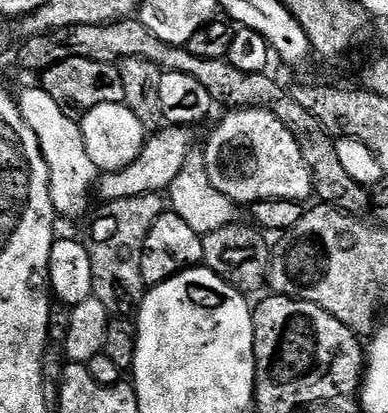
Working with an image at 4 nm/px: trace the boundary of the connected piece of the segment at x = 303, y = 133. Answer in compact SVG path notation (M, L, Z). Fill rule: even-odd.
M134 17L125 18L122 22L106 22L105 24L77 24L69 28L54 30L48 34L38 34L32 38L22 39L18 43L19 62L27 70L42 72L61 64L65 60L80 58L81 60L97 60L98 62L119 63L122 58L144 58L157 64L164 72L185 72L185 76L193 76L209 92L212 103L219 102L223 108L254 108L268 110L281 124L285 124L293 132L297 140L297 148L301 148L301 156L305 164L309 164L313 194L320 203L342 210L345 214L363 216L370 211L371 196L368 187L357 184L353 176L345 172L341 160L337 160L336 139L332 138L325 128L290 93L287 94L270 78L270 73L241 72L241 68L233 68L226 58L198 58L189 52L186 46L170 46L165 40L157 40L145 24Z

